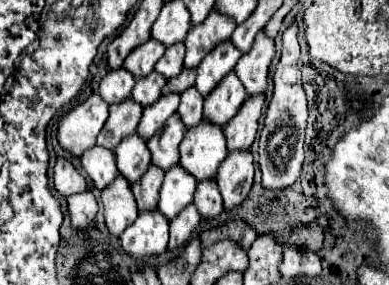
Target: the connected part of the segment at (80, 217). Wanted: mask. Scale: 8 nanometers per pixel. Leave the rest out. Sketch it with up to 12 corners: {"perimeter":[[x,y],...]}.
{"perimeter":[[91,191],[71,195],[71,229],[85,231],[97,215]]}

